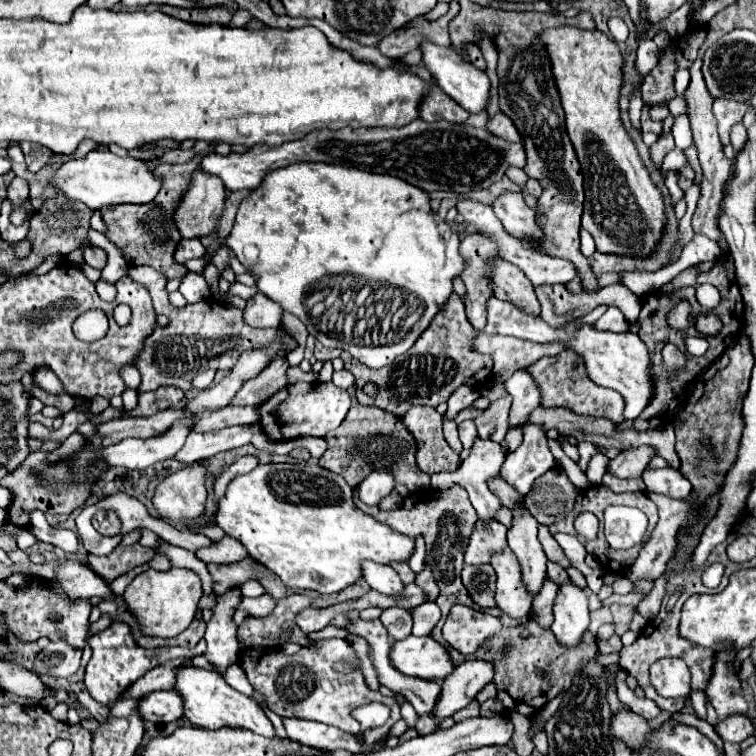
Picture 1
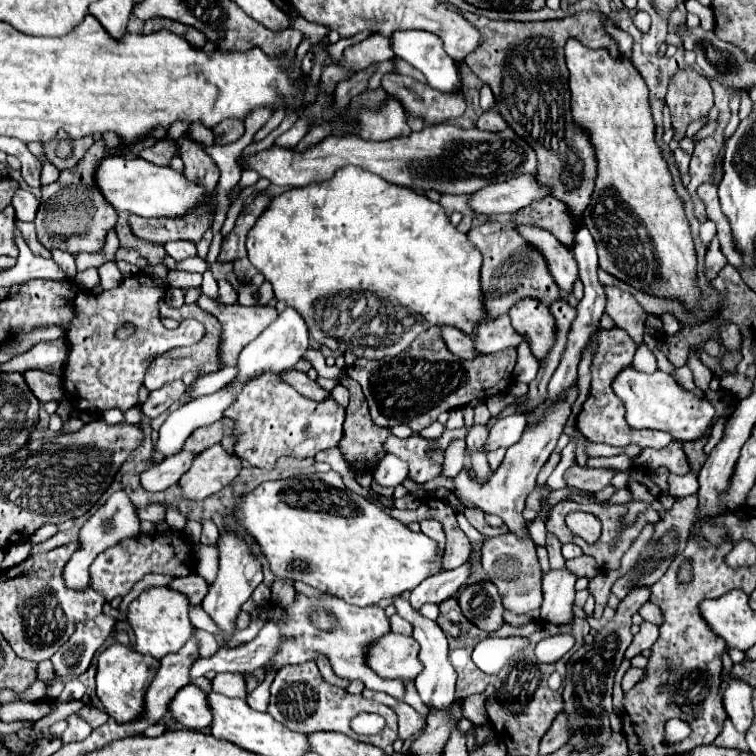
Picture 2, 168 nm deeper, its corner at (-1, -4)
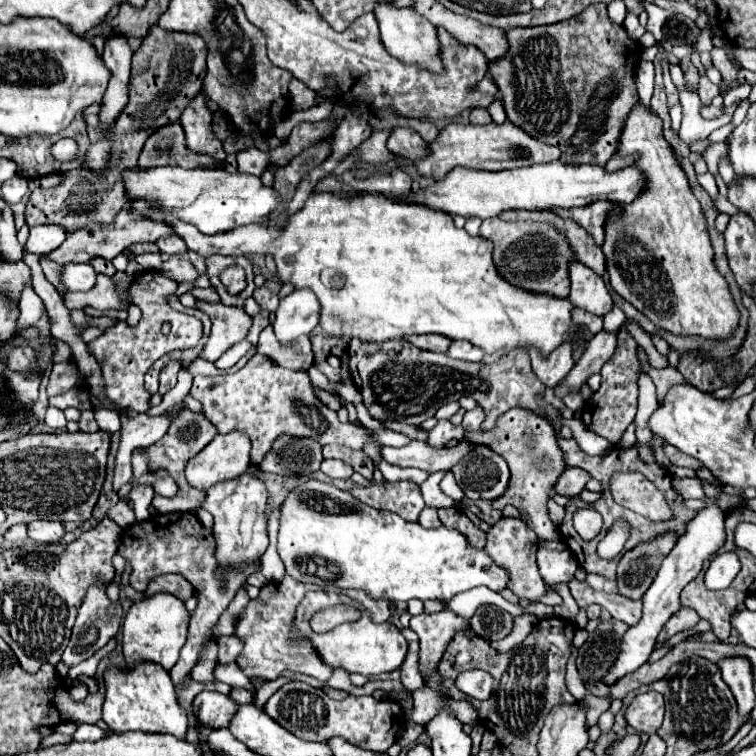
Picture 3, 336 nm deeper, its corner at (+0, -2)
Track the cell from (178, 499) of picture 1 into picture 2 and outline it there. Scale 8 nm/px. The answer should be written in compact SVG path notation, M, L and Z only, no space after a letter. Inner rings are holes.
M216 444L194 458L190 470L180 478L178 486L188 500L202 502L212 496L212 492L220 492L228 486L238 476L240 468L242 460Z

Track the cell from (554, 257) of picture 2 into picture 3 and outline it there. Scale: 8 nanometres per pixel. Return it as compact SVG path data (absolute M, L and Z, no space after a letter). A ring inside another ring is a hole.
M569 260L569 278L571 278L569 302L597 316L605 316L613 308L607 284L603 282L601 276L593 274L593 270L589 270L585 264Z

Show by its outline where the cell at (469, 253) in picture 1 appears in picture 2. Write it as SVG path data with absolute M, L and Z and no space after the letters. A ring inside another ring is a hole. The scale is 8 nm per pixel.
M486 222L482 226L474 226L468 232L468 238L484 254L482 290L490 318L506 314L522 298L536 298L544 304L552 304L554 300L562 298L554 278L550 278L550 272L546 272L546 260L542 260L542 252L538 252L538 248L530 248L530 244L518 236L516 228L502 226L500 222Z

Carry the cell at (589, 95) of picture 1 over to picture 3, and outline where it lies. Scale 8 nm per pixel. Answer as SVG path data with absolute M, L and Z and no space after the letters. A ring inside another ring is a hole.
M643 102L631 108L623 124L615 154L621 158L627 158L631 154L639 156L633 166L643 172L645 188L631 204L613 202L619 210L615 210L605 224L605 242L601 246L607 262L609 284L619 296L623 296L637 310L649 316L659 328L667 328L675 334L699 334L705 338L729 336L739 322L739 310L733 304L727 282L713 266L713 248L709 242L699 200L693 196L685 172L681 170L671 146L663 138L661 118Z

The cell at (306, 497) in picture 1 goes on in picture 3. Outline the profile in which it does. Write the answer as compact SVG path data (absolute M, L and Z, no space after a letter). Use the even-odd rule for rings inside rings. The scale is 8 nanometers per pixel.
M313 480L313 488L293 488L287 492L281 504L279 518L279 556L289 576L321 586L323 590L337 586L343 590L363 590L373 600L427 600L439 598L451 600L455 594L475 588L479 584L499 592L507 588L507 574L501 570L483 550L475 550L467 544L465 536L457 530L423 528L417 522L407 522L389 510L375 510L357 500L347 490L339 490L333 484Z

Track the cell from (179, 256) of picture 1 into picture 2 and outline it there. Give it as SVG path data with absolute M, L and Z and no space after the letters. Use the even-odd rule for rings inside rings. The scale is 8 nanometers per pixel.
M188 240L166 242L164 248L166 248L166 254L172 256L174 260L184 260L184 258L196 256L196 244L194 244L194 242L188 242Z

